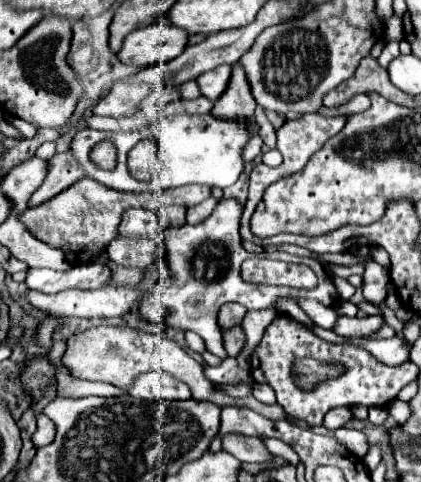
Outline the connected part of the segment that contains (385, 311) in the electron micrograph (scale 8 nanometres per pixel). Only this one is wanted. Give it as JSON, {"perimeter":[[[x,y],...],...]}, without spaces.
{"perimeter":[[[382,301],[379,304],[379,308],[381,308],[381,312],[384,317],[385,322],[396,331],[396,334],[398,336],[403,336],[401,331],[403,329],[404,323],[401,322],[399,319],[397,319],[394,311],[392,311],[390,308],[388,308],[385,305],[385,301]]]}

